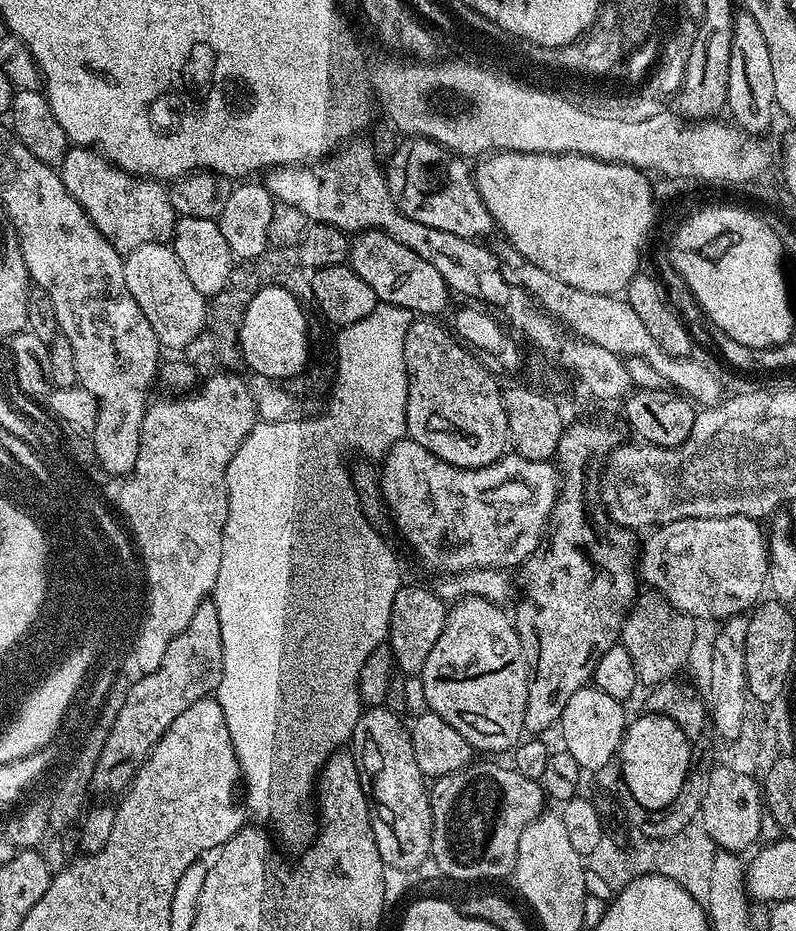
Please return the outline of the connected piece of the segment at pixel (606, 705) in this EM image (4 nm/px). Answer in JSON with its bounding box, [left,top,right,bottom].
[558,686,626,774]

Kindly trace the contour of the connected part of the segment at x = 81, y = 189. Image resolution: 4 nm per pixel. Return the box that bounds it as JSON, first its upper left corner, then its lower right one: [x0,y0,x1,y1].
[58,147,177,254]

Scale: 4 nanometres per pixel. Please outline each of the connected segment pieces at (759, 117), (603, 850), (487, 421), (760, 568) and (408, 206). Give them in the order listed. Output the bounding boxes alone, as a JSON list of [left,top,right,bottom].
[[726,11,777,137],[586,818,715,900],[406,318,509,468],[638,516,768,622],[386,136,494,240]]

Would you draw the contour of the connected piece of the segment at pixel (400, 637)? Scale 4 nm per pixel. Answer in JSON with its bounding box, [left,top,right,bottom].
[387,583,449,678]

